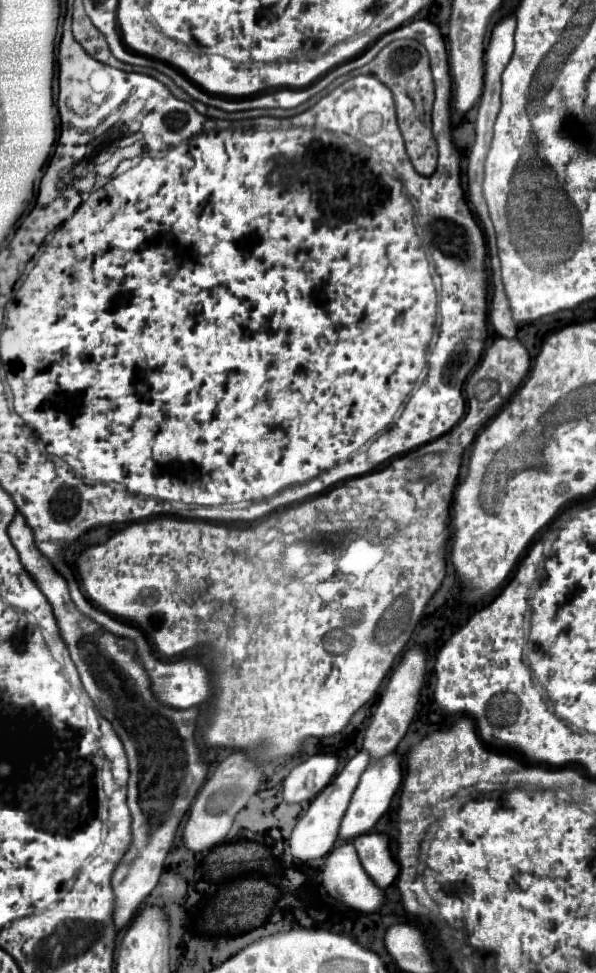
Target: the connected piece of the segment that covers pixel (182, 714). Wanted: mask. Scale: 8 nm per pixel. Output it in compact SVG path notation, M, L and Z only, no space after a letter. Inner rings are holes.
M21 512L15 514L7 532L21 556L23 566L37 580L41 592L49 598L55 610L61 636L69 646L71 660L77 666L87 694L95 702L101 716L113 724L129 758L131 778L127 804L133 816L133 844L113 874L113 892L117 898L113 918L117 930L121 930L131 922L139 906L157 886L163 872L163 862L173 846L175 832L207 778L209 764L205 762L203 752L195 740L197 718L201 710L171 710L169 706L161 706L161 702L153 698L149 676L145 674L145 668L137 658L135 642L131 638L117 638L113 634L107 634L103 626L97 626L97 622L85 618L85 614L81 614L77 606L73 606L65 578L61 578L49 558L43 558L43 554L37 550L33 532L29 530Z

